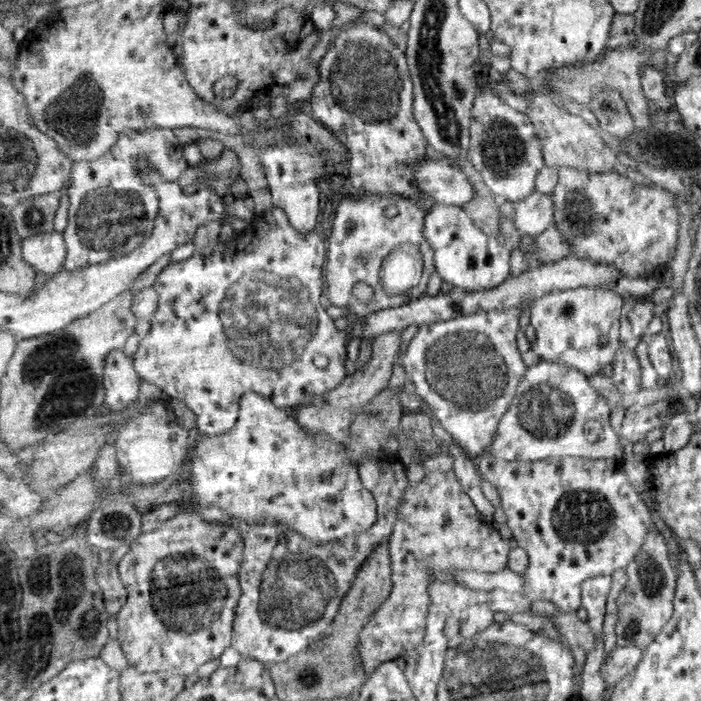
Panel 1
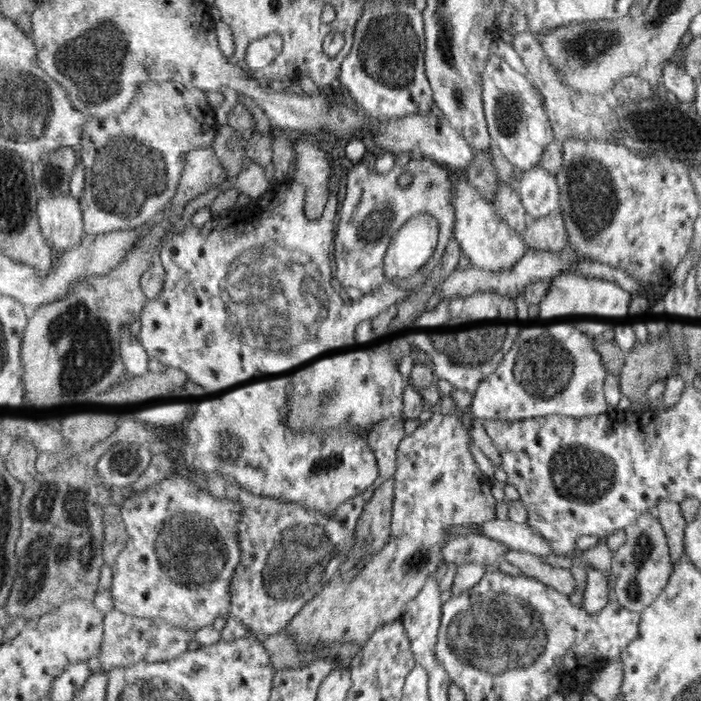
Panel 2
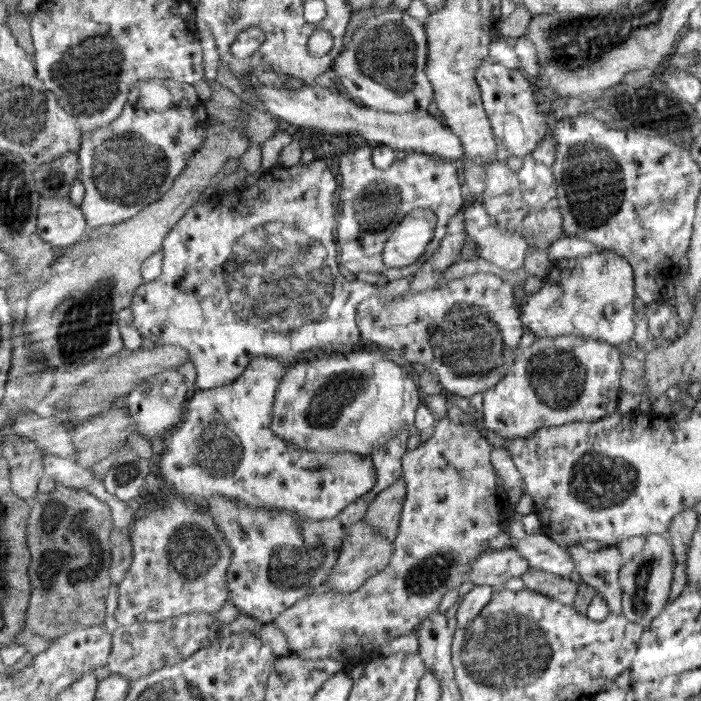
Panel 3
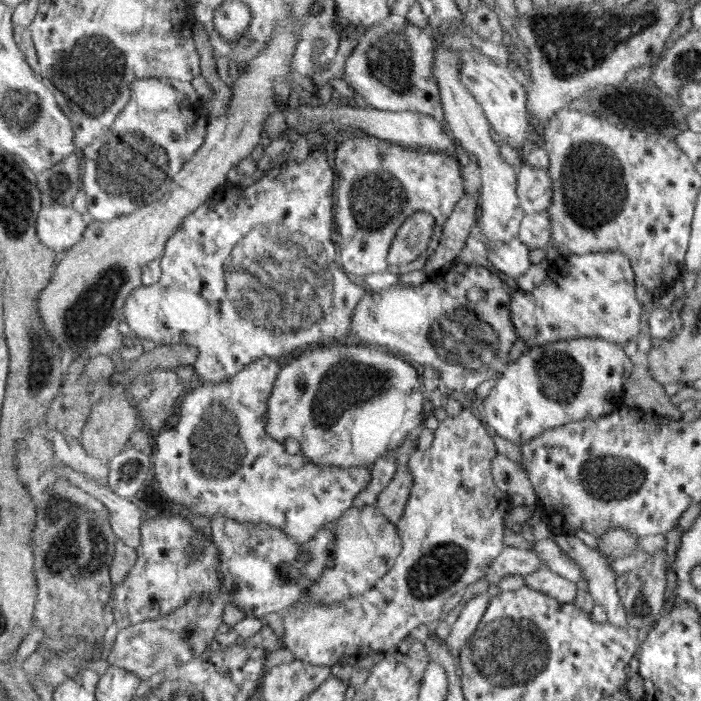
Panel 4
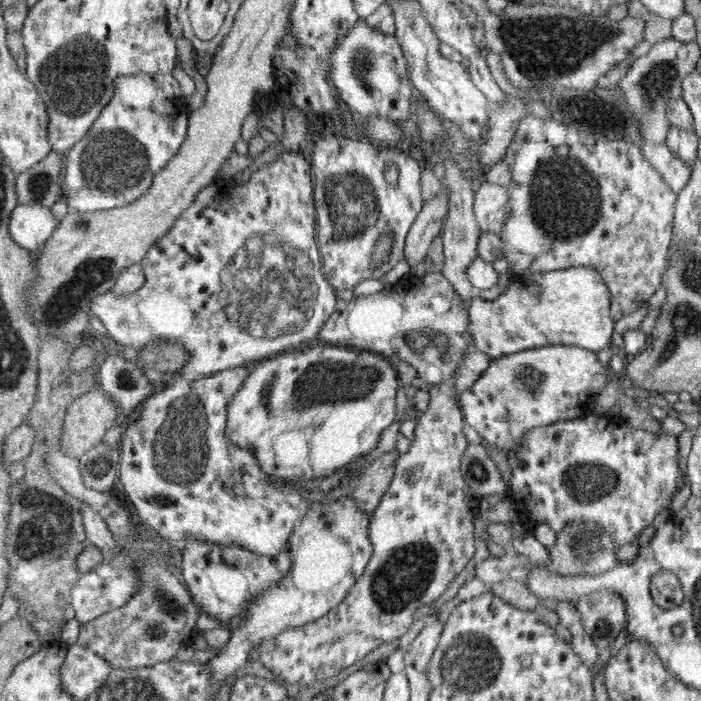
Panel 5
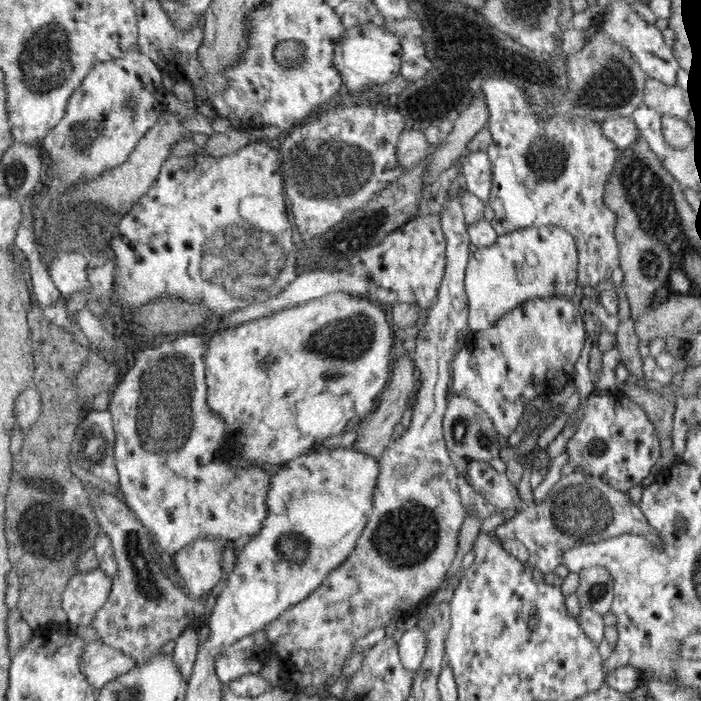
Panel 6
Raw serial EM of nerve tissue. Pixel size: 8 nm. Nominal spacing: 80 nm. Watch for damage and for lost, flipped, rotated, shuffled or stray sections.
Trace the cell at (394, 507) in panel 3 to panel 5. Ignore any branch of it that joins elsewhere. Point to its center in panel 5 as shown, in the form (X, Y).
(372, 487)

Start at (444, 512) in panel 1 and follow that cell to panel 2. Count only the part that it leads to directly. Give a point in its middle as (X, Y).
(438, 484)

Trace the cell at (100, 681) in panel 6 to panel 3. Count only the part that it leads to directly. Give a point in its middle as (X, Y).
(114, 690)

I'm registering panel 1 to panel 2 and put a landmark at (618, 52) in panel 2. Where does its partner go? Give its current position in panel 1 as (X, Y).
(601, 76)

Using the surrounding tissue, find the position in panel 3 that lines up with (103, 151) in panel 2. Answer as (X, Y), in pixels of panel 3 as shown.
(100, 151)

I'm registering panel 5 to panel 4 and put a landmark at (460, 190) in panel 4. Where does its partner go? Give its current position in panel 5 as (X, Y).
(423, 201)

